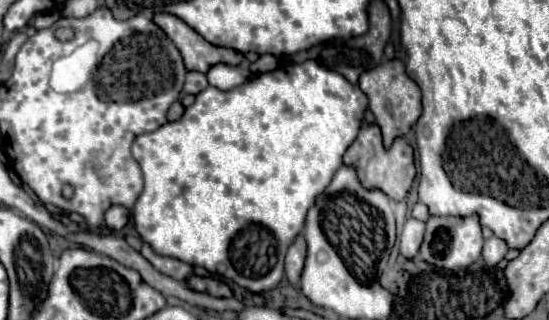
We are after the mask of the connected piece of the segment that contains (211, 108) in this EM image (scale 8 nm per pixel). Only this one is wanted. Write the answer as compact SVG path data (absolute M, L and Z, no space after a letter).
M310 60L304 64L282 64L280 68L276 68L272 72L250 78L248 82L244 82L242 86L238 86L230 92L222 92L214 86L208 86L206 90L202 90L196 96L196 102L186 108L186 112L180 120L166 122L158 130L138 136L132 142L132 156L140 164L142 174L144 174L144 190L132 210L135 229L142 236L142 240L152 244L152 250L160 256L178 258L192 266L202 266L208 272L216 272L224 278L230 278L236 284L240 284L252 292L264 292L264 290L278 286L278 282L284 276L286 250L288 250L290 242L294 242L294 238L302 232L308 208L316 202L316 196L322 194L322 190L326 190L332 176L342 166L342 156L358 136L366 106L368 106L368 98L366 98L366 94L362 94L362 90L358 86L346 82L346 78L342 78L342 74L338 74L334 70L326 70L324 66L318 66L316 62L310 62Z

